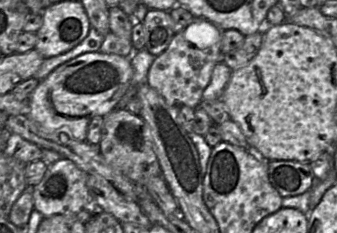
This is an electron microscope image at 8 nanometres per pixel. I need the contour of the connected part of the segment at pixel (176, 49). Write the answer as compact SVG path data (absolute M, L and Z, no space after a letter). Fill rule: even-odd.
M193 18L181 31L174 34L168 47L155 57L147 82L170 106L185 105L193 109L202 101L215 65L221 60L223 30L203 18Z

